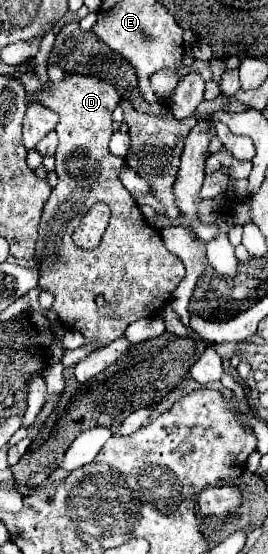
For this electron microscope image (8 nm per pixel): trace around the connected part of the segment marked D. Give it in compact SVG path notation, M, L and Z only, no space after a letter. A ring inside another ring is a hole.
M66 75L60 83L50 83L48 93L34 93L34 103L42 103L56 111L60 115L60 123L56 125L58 133L58 149L56 149L56 175L58 185L54 187L50 199L44 205L42 219L38 225L38 241L36 241L36 253L34 261L36 267L42 271L38 285L54 295L52 309L58 315L58 321L72 329L80 331L84 335L84 343L98 343L108 345L124 335L126 327L142 317L154 317L162 311L162 307L168 303L172 291L178 287L178 283L184 279L184 263L170 253L164 247L160 231L150 227L138 209L136 201L128 193L128 189L122 185L118 173L122 167L122 159L114 157L108 151L108 141L112 135L112 111L120 105L120 93L104 81L98 81L94 77L84 75ZM94 203L106 203L110 207L110 223L106 227L104 239L96 249L84 251L72 241L72 233L78 227L80 219L88 213L88 209ZM96 297L104 297L108 303L118 305L116 317L104 317L96 307Z

